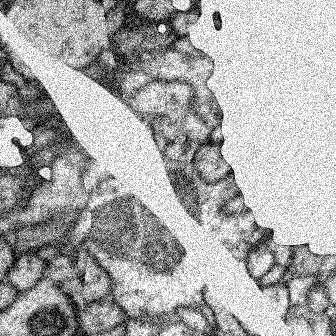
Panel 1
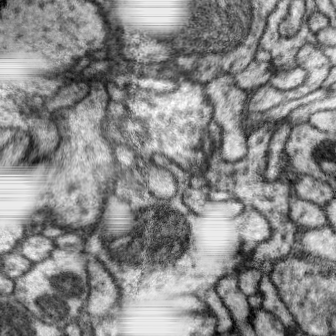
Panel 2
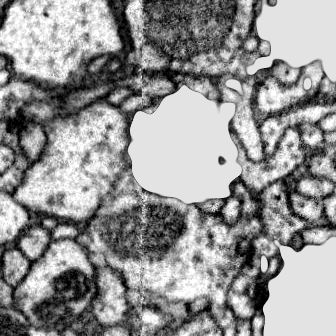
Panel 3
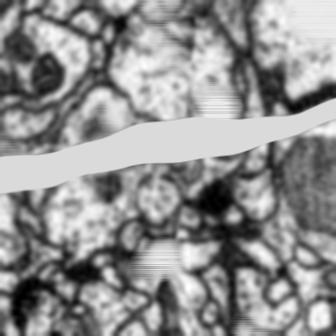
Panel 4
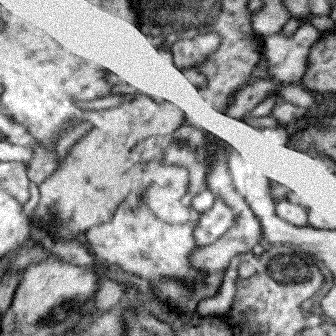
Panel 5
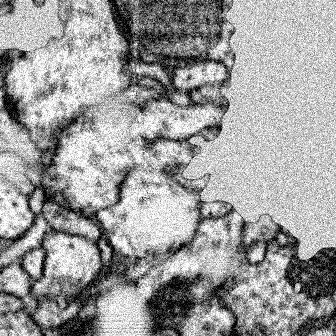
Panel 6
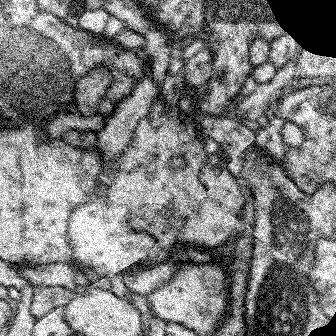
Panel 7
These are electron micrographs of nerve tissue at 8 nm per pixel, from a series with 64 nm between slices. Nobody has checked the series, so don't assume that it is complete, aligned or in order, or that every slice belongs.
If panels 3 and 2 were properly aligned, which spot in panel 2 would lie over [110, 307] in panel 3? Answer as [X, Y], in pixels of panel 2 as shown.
[105, 306]

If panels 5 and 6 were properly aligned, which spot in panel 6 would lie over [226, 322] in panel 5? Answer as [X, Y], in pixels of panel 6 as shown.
[232, 310]

